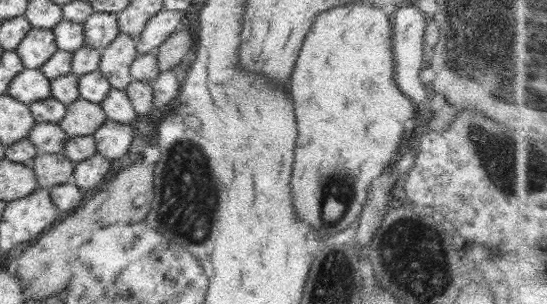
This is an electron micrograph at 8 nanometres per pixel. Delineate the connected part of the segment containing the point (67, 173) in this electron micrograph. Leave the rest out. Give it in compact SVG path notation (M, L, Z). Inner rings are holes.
M38 153L37 157L30 161L39 188L48 189L72 183L75 164L63 154Z

